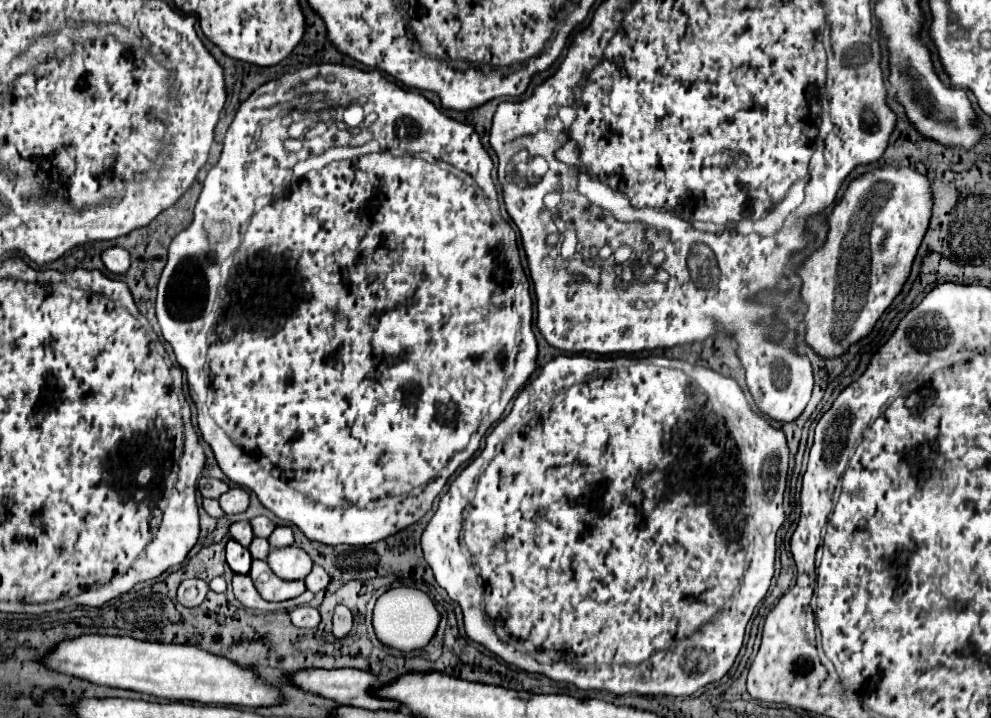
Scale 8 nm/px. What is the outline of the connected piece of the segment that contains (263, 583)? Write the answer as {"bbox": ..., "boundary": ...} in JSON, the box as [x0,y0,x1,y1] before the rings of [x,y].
{"bbox":[250,560,306,602],"boundary":[[[254,560],[252,568],[250,568],[250,578],[256,584],[256,590],[260,592],[260,596],[264,600],[272,600],[272,602],[282,602],[282,600],[290,600],[300,596],[306,586],[304,580],[282,580],[278,578],[264,560]]]}

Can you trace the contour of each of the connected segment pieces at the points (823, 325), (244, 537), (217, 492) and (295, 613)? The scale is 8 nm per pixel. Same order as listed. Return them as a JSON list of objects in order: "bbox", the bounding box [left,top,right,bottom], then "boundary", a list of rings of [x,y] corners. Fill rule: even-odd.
[{"bbox":[790,168,932,356],"boundary":[[[886,168],[874,170],[856,178],[844,198],[836,204],[834,212],[828,218],[828,240],[820,252],[814,252],[804,266],[799,266],[795,273],[802,279],[802,302],[804,308],[790,308],[792,315],[803,315],[806,322],[806,342],[820,356],[840,356],[848,350],[850,342],[866,336],[880,314],[890,306],[896,294],[906,282],[916,250],[922,242],[922,236],[928,228],[932,208],[932,192],[926,176],[910,168]]]},{"bbox":[230,520,254,546],"boundary":[[[246,520],[232,522],[232,526],[230,526],[230,534],[232,534],[232,538],[234,538],[236,542],[240,542],[242,546],[248,546],[248,544],[252,542],[252,538],[254,538],[252,528],[250,528],[250,522],[246,522]]]},{"bbox":[198,476,230,498],"boundary":[[[202,476],[202,478],[198,480],[198,490],[200,490],[200,494],[202,494],[204,498],[220,498],[228,488],[230,488],[230,486],[228,486],[226,482],[216,480],[216,478],[206,478],[206,476]]]},{"bbox":[290,606,320,628],"boundary":[[[298,606],[298,608],[294,608],[290,612],[290,618],[292,618],[292,622],[298,628],[314,628],[314,626],[320,624],[320,614],[312,606]]]}]

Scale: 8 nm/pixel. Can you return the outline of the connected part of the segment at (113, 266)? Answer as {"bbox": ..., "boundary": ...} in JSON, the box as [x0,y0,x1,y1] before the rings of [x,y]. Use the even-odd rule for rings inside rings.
{"bbox":[102,246,132,274],"boundary":[[[114,246],[114,248],[104,250],[104,252],[102,252],[102,262],[104,262],[104,266],[106,266],[110,272],[114,272],[114,274],[124,274],[124,272],[128,272],[128,268],[130,268],[130,264],[132,264],[132,260],[130,260],[130,256],[128,256],[128,250],[124,250],[124,248],[120,248],[120,246]]]}

